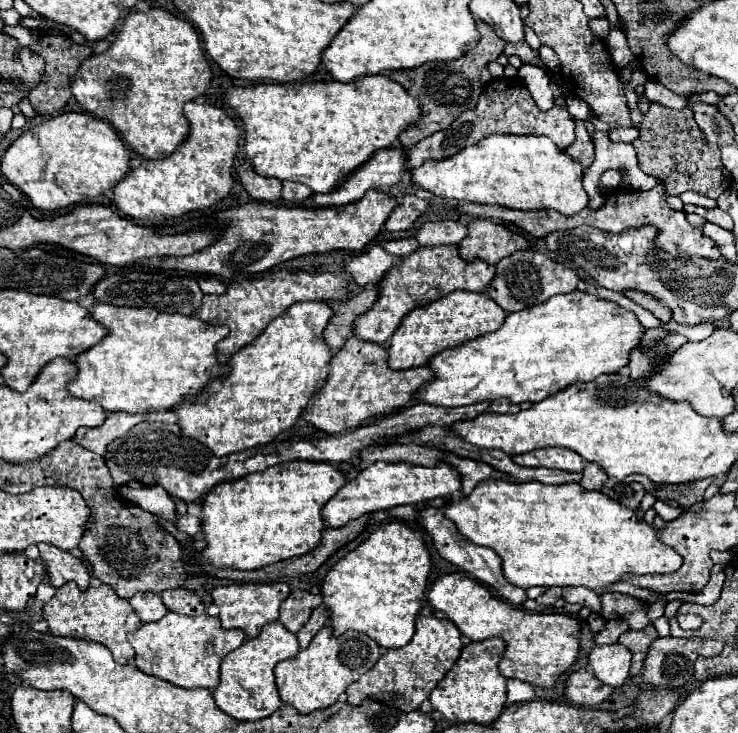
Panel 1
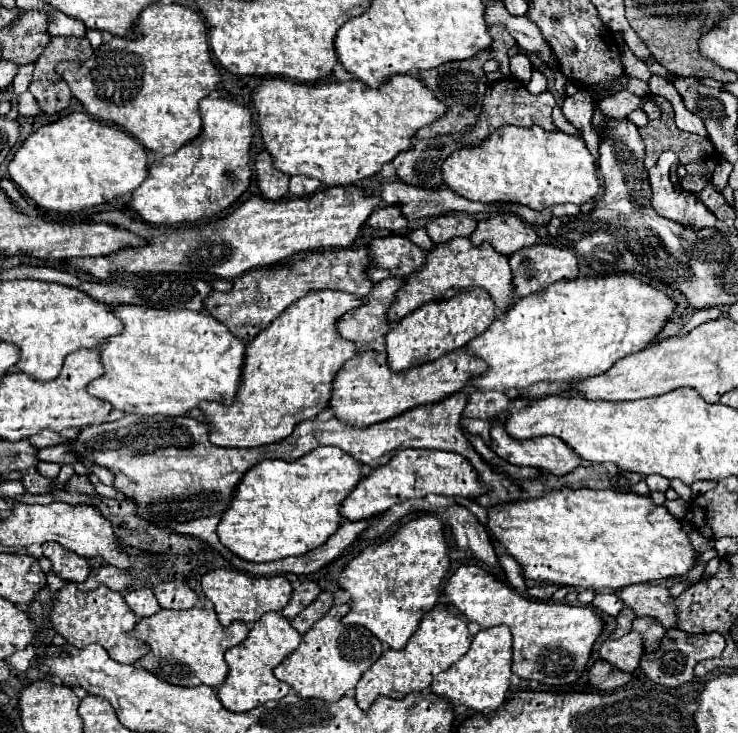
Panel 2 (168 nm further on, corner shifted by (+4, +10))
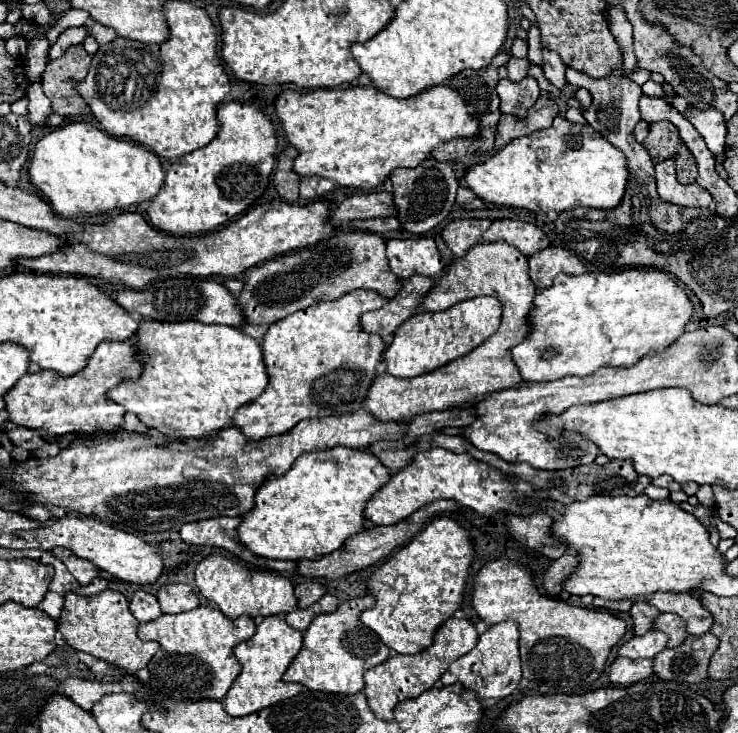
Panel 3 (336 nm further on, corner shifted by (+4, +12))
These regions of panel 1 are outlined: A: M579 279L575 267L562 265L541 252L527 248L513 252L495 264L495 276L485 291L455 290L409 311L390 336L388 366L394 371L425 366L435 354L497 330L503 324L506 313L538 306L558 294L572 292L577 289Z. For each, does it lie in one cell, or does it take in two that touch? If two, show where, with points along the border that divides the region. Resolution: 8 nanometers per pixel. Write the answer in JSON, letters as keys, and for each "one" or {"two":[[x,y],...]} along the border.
{"A":{"two":[[484,291],[486,295],[506,312]]}}

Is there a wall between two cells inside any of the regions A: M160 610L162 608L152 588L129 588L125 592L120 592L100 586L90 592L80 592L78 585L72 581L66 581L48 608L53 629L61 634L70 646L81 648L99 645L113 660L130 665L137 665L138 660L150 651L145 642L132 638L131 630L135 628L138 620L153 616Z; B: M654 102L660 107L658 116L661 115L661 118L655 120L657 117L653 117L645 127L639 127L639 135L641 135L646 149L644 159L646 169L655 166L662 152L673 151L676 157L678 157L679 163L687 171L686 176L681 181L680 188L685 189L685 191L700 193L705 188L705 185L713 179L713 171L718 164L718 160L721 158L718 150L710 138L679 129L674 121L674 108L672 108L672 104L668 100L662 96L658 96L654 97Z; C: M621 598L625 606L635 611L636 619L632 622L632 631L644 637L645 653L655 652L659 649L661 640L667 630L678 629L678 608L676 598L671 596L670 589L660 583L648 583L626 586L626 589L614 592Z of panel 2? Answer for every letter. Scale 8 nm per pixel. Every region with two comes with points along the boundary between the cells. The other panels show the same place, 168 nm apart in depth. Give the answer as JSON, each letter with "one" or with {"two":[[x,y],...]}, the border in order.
{"A":{"two":[[123,592],[125,603],[138,619]]},"B":"one","C":{"two":[[636,617],[652,616],[666,630]]}}

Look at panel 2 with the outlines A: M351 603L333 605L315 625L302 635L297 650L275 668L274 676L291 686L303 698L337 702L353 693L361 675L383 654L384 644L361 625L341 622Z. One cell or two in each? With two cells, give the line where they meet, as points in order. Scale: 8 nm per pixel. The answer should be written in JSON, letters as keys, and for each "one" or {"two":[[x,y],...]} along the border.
{"A":"one"}

